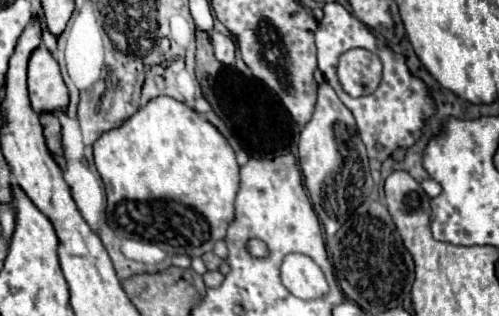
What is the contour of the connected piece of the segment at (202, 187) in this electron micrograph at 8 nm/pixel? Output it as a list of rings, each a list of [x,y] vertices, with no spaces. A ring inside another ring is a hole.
[[[158,96],[122,126],[104,132],[92,148],[108,196],[106,224],[116,236],[154,242],[190,258],[210,252],[226,236],[240,184],[236,154],[226,138],[186,104]]]

